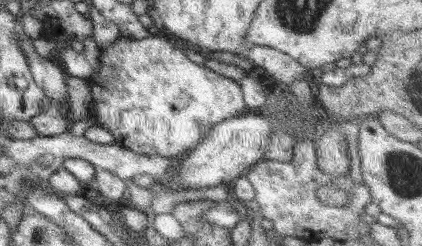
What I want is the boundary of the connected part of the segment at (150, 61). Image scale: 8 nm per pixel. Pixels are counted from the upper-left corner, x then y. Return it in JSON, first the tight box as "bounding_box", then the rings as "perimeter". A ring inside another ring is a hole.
{"bounding_box":[84,34,247,158],"perimeter":[[[154,34],[143,39],[121,36],[113,43],[104,44],[100,48],[99,69],[84,80],[91,90],[89,112],[95,114],[96,124],[110,131],[115,143],[140,155],[183,158],[204,140],[210,126],[237,117],[247,108],[239,82],[198,65],[170,40]]]}

